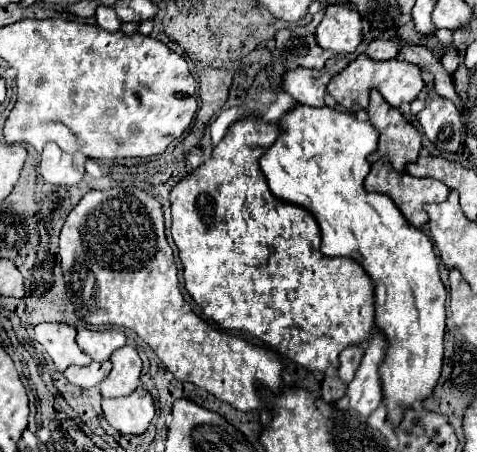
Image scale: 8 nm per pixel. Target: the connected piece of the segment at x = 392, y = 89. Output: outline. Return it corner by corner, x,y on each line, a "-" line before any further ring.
361,54
357,56
343,72
339,72
327,86
327,92
343,106
347,108
349,112
359,112
359,110
365,110
367,104
369,104
369,92
371,90
379,90
383,94
383,98
399,108
403,102
413,102
419,92
423,90
425,82
421,78
421,70
415,66
415,64
409,64
409,62
403,62
403,60
387,60
387,62
377,62
377,60
371,60
369,56

